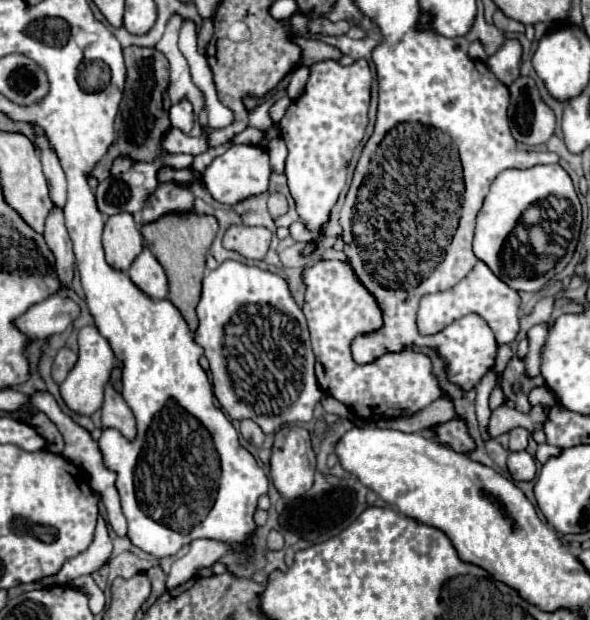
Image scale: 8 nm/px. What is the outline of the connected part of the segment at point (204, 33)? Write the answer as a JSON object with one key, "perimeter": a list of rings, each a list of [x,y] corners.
{"perimeter":[[[205,19],[205,21],[203,21],[203,27],[201,27],[201,31],[199,31],[199,41],[197,41],[199,53],[205,53],[205,47],[207,47],[211,35],[213,35],[213,21],[211,21],[211,19]]]}

